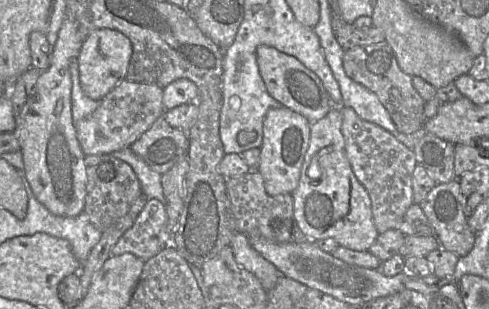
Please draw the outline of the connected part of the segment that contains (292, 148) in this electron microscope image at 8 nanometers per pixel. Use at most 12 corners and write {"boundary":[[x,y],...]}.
{"boundary":[[285,107],[263,121],[257,169],[271,196],[297,188],[310,122]]}

